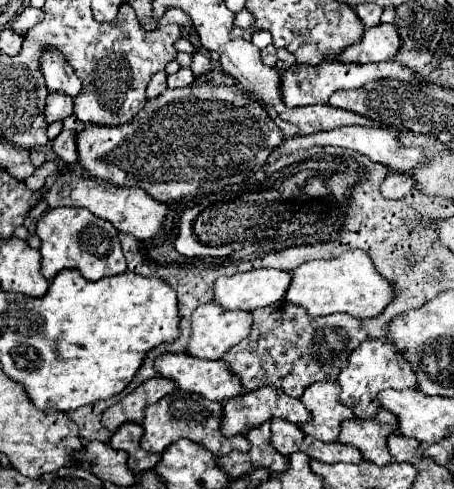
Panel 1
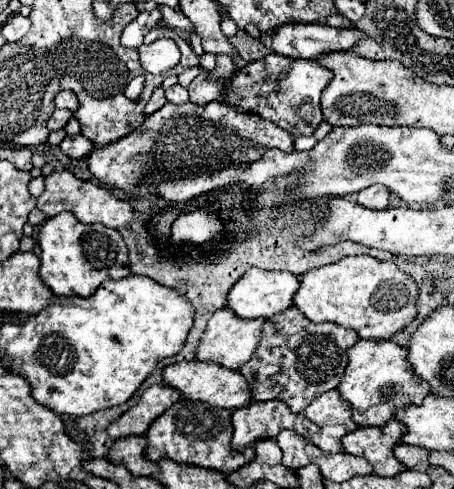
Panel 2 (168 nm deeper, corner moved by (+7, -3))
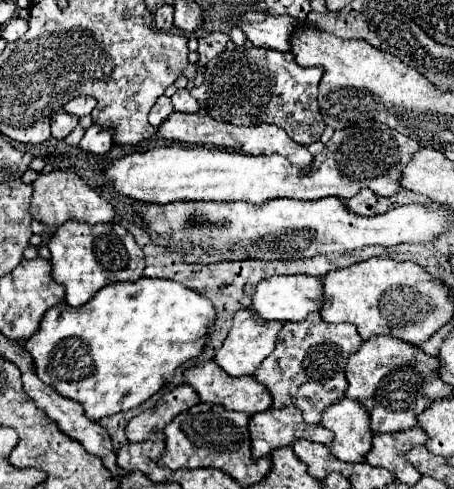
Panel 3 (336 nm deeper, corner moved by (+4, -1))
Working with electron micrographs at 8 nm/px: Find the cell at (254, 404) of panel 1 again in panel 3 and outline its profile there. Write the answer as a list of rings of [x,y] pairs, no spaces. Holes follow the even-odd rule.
[[[285,406],[283,410],[279,408],[269,408],[267,412],[257,412],[251,416],[251,422],[249,422],[249,436],[251,436],[251,456],[253,458],[263,458],[263,456],[269,456],[271,450],[275,448],[281,448],[281,446],[291,446],[291,442],[295,438],[307,438],[307,440],[315,440],[315,442],[321,442],[321,444],[329,444],[333,434],[331,430],[323,428],[321,424],[319,426],[311,426],[307,422],[303,422],[303,414],[299,408],[295,406]]]

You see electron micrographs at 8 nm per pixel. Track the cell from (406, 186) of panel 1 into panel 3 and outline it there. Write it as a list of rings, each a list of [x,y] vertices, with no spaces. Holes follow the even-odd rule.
[[[361,190],[355,198],[347,200],[347,206],[351,212],[355,214],[363,214],[363,216],[373,216],[377,214],[377,194],[371,194],[371,190]]]

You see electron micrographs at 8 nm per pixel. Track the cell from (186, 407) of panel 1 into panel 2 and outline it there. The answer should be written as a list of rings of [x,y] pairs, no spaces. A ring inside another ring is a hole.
[[[182,398],[176,402],[168,412],[164,412],[160,418],[152,422],[148,428],[148,448],[146,458],[152,462],[158,462],[162,458],[176,460],[178,464],[188,466],[200,466],[200,468],[212,468],[218,472],[234,472],[248,464],[252,460],[252,448],[248,448],[246,454],[232,450],[232,412],[226,408],[216,408],[206,402],[194,402]]]

